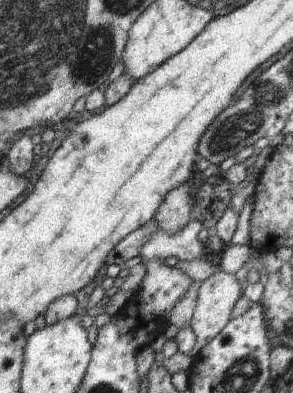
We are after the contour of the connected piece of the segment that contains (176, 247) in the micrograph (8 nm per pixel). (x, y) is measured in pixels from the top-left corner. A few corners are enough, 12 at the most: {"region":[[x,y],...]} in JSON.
{"region":[[199,220],[177,234],[155,228],[141,246],[143,263],[159,258],[208,259]]}

